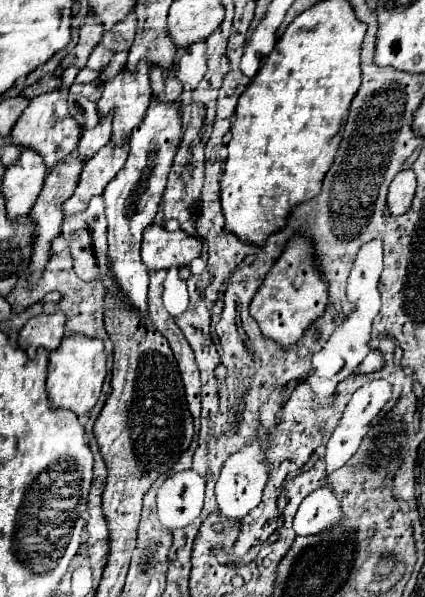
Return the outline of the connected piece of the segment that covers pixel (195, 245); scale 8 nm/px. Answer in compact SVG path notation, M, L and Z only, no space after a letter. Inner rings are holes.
M148 226L142 240L142 262L150 270L188 266L200 256L202 244L196 236L188 236L182 230L168 232L162 226Z

